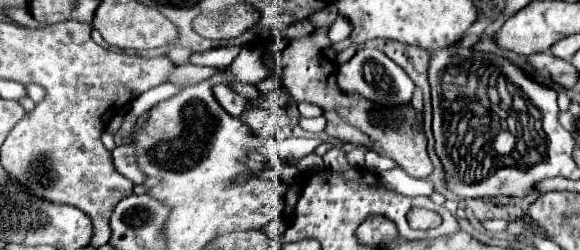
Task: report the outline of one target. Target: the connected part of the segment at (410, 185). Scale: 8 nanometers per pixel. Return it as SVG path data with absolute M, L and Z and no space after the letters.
M401 169L383 171L383 173L379 173L379 179L389 189L395 189L395 191L399 191L403 195L409 195L409 197L413 197L413 195L433 195L435 193L435 187L433 187L431 181L413 179L407 173L401 173Z

